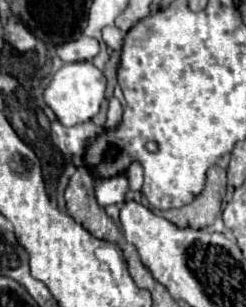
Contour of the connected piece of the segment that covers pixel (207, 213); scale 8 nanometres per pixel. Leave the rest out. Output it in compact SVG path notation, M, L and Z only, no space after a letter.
M213 166L207 172L207 184L203 192L193 202L173 210L161 210L159 214L171 220L179 228L185 228L185 226L205 228L205 226L211 226L213 220L219 216L223 194L225 194L225 170L219 166Z

